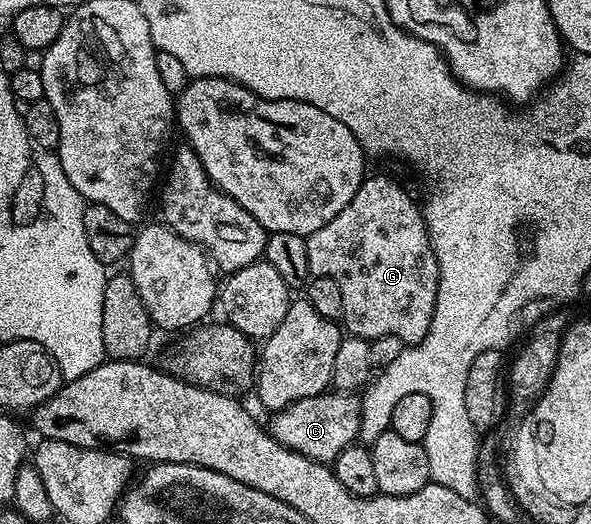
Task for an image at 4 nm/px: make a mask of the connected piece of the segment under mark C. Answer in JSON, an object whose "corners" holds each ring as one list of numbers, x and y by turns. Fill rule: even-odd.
{"corners":[[324,392,317,396,309,396,305,400,292,402,281,410,270,415,269,429,282,446,293,452,301,452,301,456,312,458,318,462,334,463,335,458,345,447,352,445,359,437,359,425,363,419,361,398,355,392]]}

